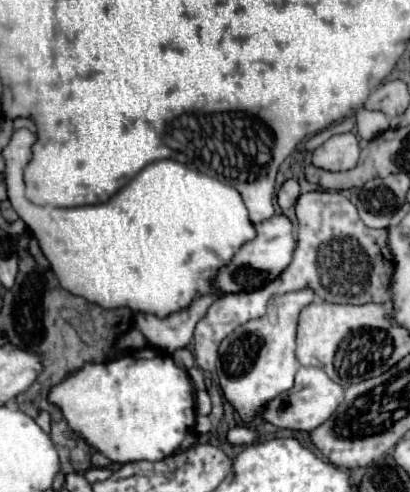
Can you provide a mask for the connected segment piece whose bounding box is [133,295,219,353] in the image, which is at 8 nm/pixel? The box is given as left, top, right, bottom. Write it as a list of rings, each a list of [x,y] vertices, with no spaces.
[[[219,295],[199,297],[191,303],[191,307],[187,307],[175,315],[169,315],[167,319],[159,319],[159,317],[147,315],[147,313],[135,313],[133,327],[139,329],[145,335],[147,343],[151,343],[153,347],[173,353],[173,351],[189,345],[195,323],[207,313],[207,307],[215,301],[215,297],[219,297]]]

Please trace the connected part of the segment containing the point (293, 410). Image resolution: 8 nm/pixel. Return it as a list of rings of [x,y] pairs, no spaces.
[[[301,367],[295,377],[295,387],[277,399],[273,399],[265,411],[259,415],[261,419],[281,427],[281,429],[293,429],[293,431],[313,431],[321,423],[325,423],[339,403],[343,401],[343,387],[327,377],[327,373],[319,367]]]

